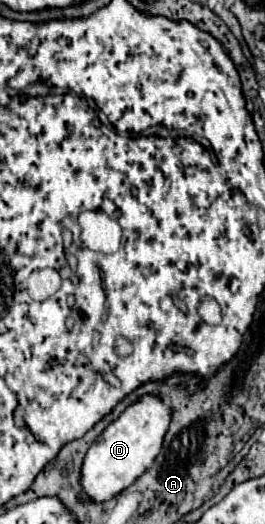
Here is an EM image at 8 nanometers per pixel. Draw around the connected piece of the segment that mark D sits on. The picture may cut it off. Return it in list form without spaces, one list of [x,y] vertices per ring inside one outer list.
[[[142,395],[136,403],[126,407],[122,415],[112,421],[92,443],[82,465],[82,487],[86,495],[96,501],[108,501],[126,487],[130,487],[156,459],[168,433],[174,409],[156,395]]]

